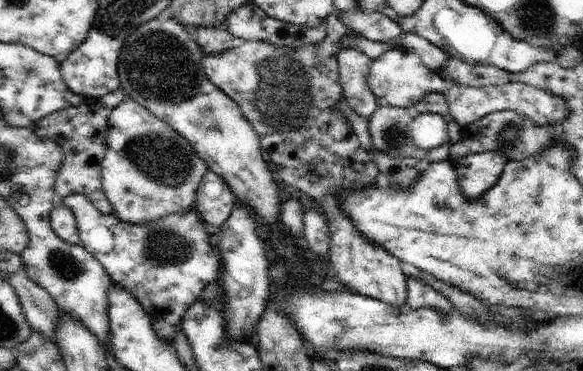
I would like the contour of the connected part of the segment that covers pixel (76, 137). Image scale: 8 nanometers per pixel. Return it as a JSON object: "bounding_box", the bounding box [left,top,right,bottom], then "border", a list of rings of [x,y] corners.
{"bounding_box":[34,88,127,214],"border":[[[122,88],[101,96],[99,99],[86,99],[80,106],[68,107],[42,118],[34,126],[34,134],[38,138],[50,138],[60,144],[63,150],[64,162],[54,185],[56,199],[63,199],[72,195],[88,196],[100,214],[112,214],[114,206],[106,198],[101,183],[101,162],[104,158],[106,146],[106,132],[108,132],[110,113],[122,104],[127,97]]]}

